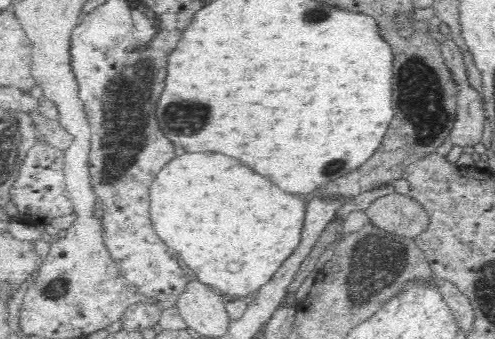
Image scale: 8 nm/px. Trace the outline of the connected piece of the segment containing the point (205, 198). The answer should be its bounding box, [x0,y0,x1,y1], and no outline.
[147,151,304,296]

